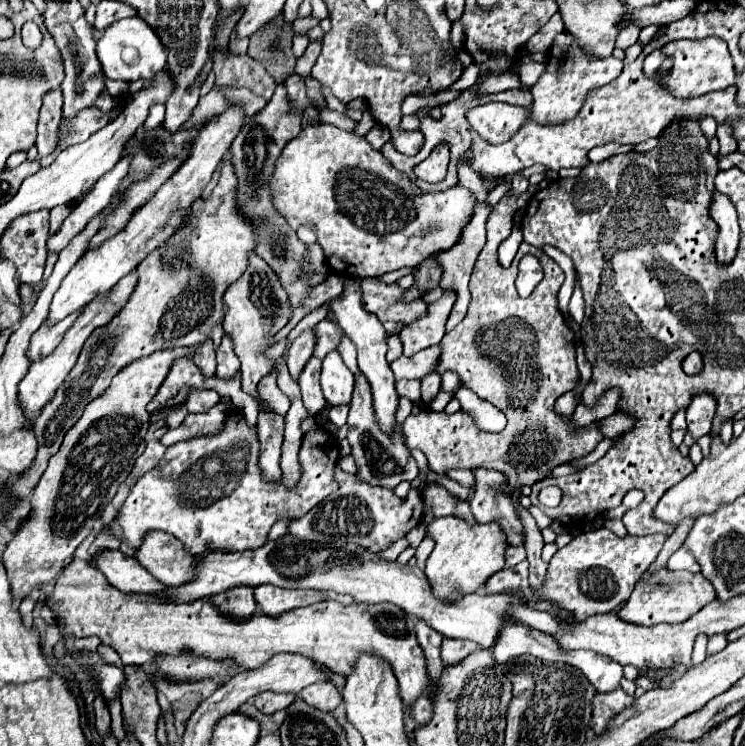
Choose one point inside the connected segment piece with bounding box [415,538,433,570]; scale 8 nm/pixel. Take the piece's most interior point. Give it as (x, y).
(424, 549)

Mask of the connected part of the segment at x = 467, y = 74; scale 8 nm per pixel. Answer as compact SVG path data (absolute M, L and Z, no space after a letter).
M471 63L456 82L453 82L447 90L464 90L477 82L481 71L476 64Z

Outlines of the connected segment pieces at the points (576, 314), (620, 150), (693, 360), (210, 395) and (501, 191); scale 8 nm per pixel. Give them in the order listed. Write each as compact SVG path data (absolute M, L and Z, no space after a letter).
M575 278L575 290L573 290L573 296L571 296L571 302L569 302L569 314L571 318L581 324L583 318L585 318L585 302L583 302L583 292L581 292L581 286L579 286L579 280Z
M605 144L605 146L597 146L589 152L589 160L591 162L603 162L615 154L625 154L625 152L633 152L633 146L623 146L623 144Z
M691 352L685 360L683 360L683 370L687 372L687 374L699 374L701 370L703 370L703 358L701 358L701 354L699 352Z
M193 388L187 394L185 406L187 406L189 412L207 412L211 406L217 404L219 398L221 396L215 390L197 390L197 388Z
M512 179L503 181L495 188L495 190L491 190L491 194L489 194L489 198L487 198L487 202L491 204L491 206L495 206L505 194L507 194L507 191L511 188Z

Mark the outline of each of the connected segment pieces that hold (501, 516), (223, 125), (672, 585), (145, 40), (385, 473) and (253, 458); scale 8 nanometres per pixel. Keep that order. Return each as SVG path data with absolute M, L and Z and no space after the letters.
M477 468L475 478L477 478L475 494L469 501L475 520L477 522L497 520L501 528L507 532L507 540L511 546L525 546L523 524L515 514L511 496L503 492L503 488L511 488L507 474Z
M231 106L227 112L217 116L199 136L195 138L191 152L187 160L179 166L179 170L141 206L137 208L127 226L119 230L115 236L107 238L103 244L87 250L81 260L73 266L73 270L67 274L67 278L61 282L61 288L55 292L51 310L49 310L49 322L59 322L67 314L79 310L81 306L89 304L95 296L109 292L123 276L127 276L133 268L137 268L153 250L167 244L167 240L185 224L185 216L191 214L191 206L197 198L201 198L203 188L209 184L211 174L221 164L225 152L229 150L231 142L239 134L239 128L243 124L243 110L241 106Z
M661 570L661 572L655 572L655 574L645 574L637 582L627 604L617 614L619 614L619 618L623 618L627 622L645 624L645 626L659 624L659 622L677 624L677 622L687 620L687 616L693 616L695 612L699 612L699 608L707 606L715 598L717 596L715 596L713 584L707 578L703 578L701 574Z
M139 16L111 24L111 28L107 28L97 40L97 56L103 64L105 76L123 82L149 80L155 76L155 72L159 72L167 64L167 48L163 46L161 38L155 34L155 30Z
M363 376L355 380L355 390L353 390L353 400L351 400L351 410L349 410L349 434L347 440L351 444L351 456L355 458L357 466L357 478L371 484L371 486L381 486L381 488L395 488L403 480L413 480L419 474L417 462L411 456L409 450L405 450L403 442L403 432L401 426L395 424L391 434L383 432L373 410L373 398L369 392L369 384Z
M233 410L223 428L217 434L197 436L183 442L177 442L169 446L165 458L145 476L139 478L139 482L133 486L131 494L121 506L117 522L113 522L109 528L111 532L121 540L127 540L131 548L139 548L141 536L147 530L163 530L179 538L187 552L193 556L199 556L203 552L211 550L225 550L225 552L245 552L251 548L259 548L259 544L265 544L267 532L279 518L301 518L305 512L309 512L315 504L319 504L323 498L333 494L339 484L335 480L335 466L339 460L339 446L333 444L335 440L321 428L315 426L309 432L305 432L301 440L299 450L299 464L303 468L303 474L295 488L287 488L283 480L279 482L267 482L263 480L263 472L259 468L259 436L257 426L249 426L243 416Z

